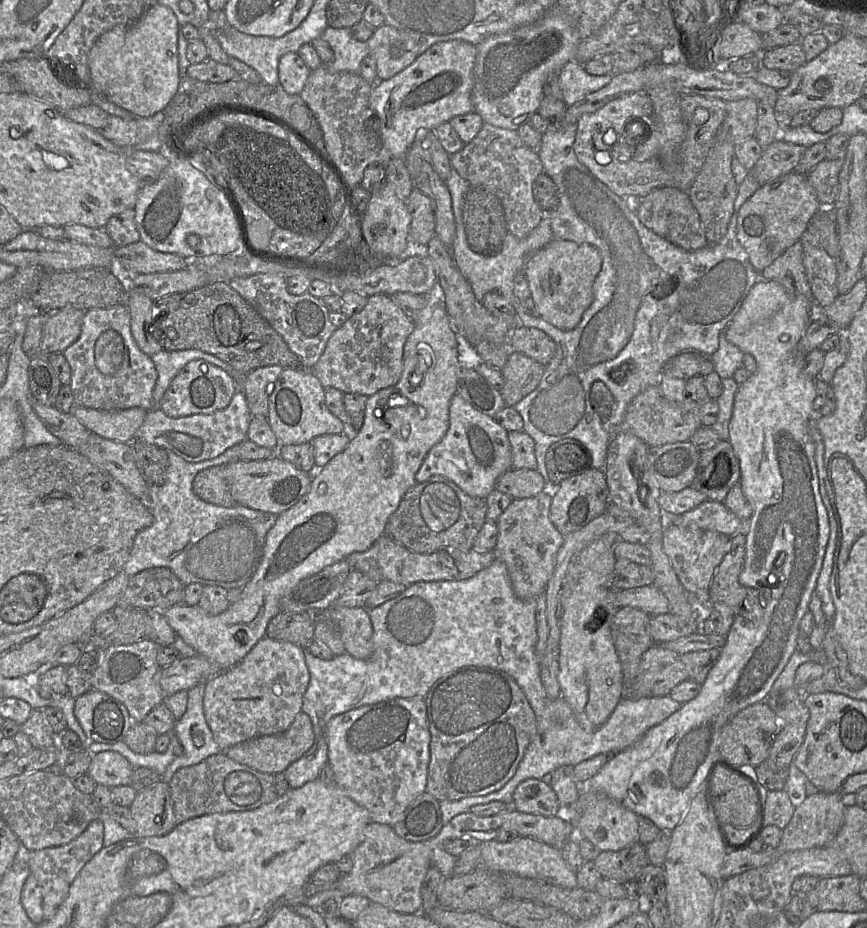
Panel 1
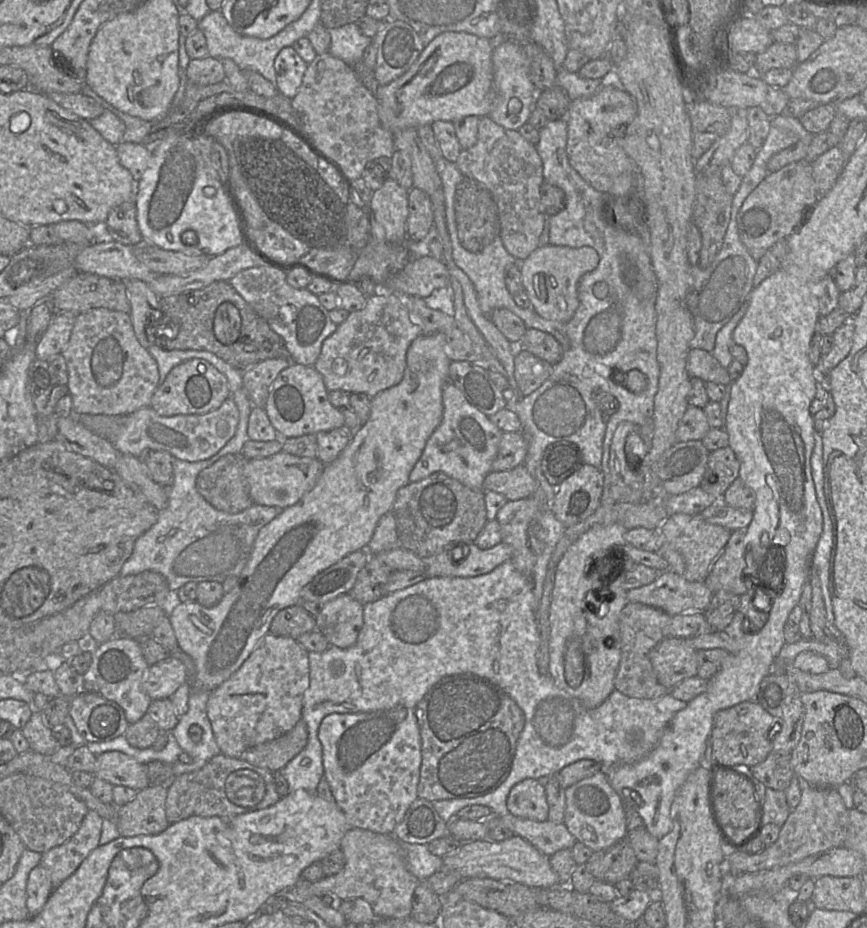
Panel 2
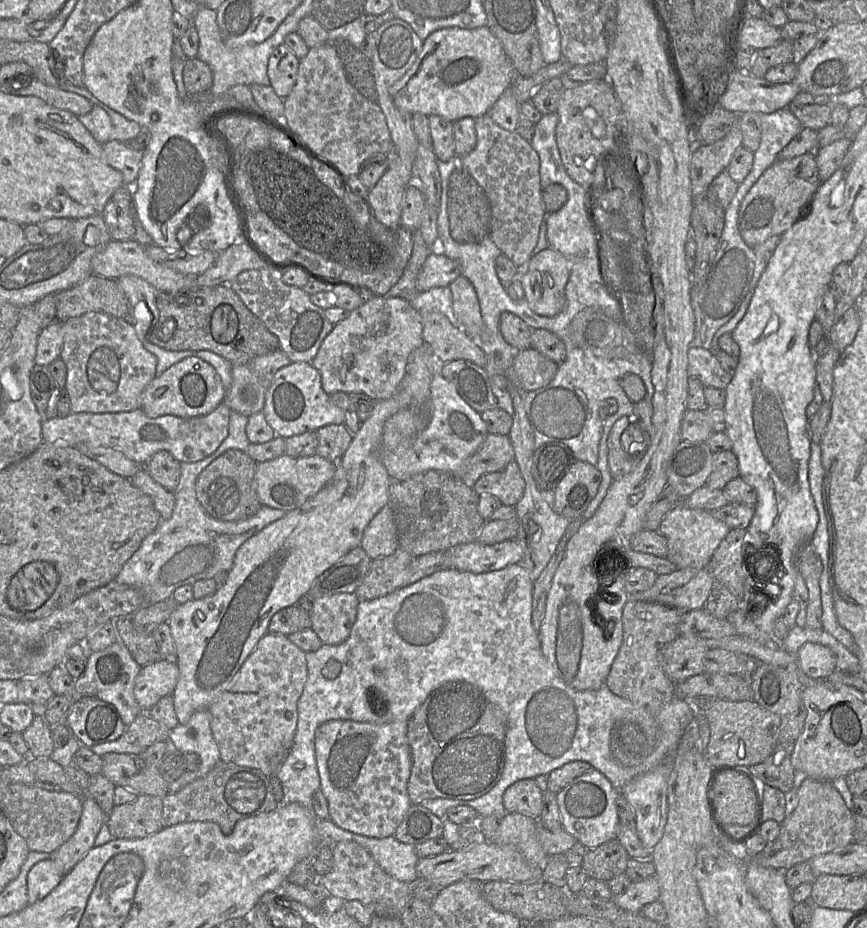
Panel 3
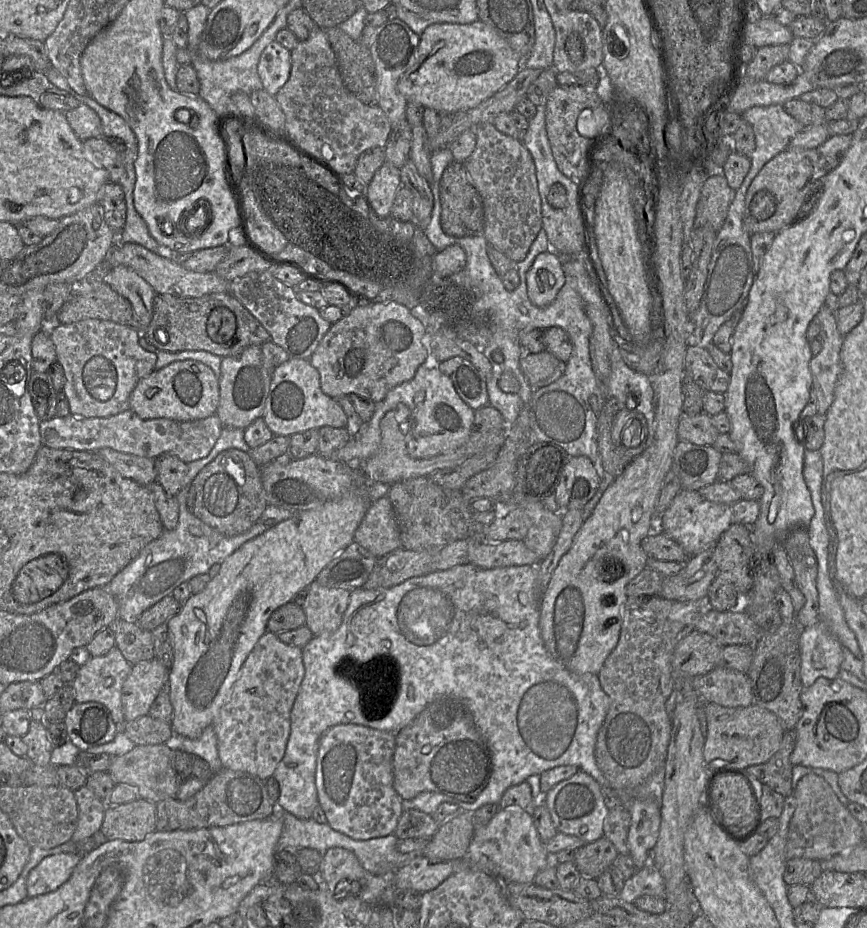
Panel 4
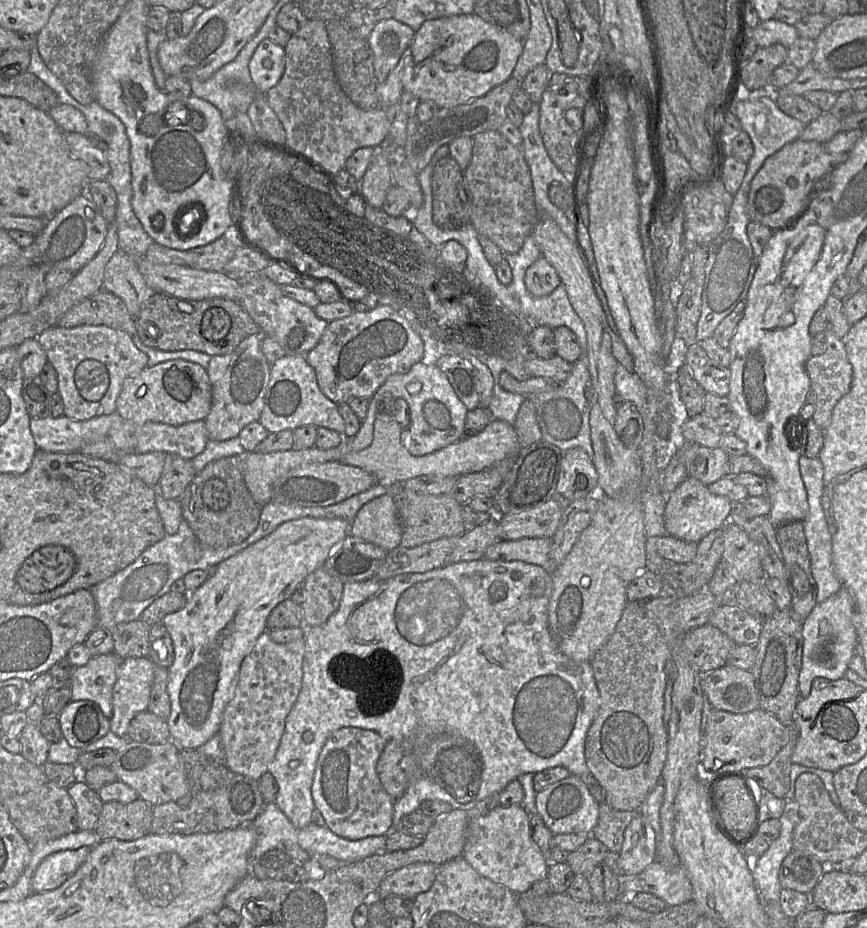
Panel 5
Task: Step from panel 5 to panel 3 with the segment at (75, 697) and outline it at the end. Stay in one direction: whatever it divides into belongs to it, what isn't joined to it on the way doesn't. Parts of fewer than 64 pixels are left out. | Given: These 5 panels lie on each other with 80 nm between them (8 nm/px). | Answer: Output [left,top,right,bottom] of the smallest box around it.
[75,640,142,727]

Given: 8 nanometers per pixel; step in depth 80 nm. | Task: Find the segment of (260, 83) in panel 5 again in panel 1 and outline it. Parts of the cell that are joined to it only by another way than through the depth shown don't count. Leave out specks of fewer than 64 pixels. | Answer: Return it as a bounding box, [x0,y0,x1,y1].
[279,52,311,95]

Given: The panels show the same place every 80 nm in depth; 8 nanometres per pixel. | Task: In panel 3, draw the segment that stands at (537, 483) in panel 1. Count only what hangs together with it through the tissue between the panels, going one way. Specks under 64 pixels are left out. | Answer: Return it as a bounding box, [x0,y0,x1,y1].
[473,460,525,506]

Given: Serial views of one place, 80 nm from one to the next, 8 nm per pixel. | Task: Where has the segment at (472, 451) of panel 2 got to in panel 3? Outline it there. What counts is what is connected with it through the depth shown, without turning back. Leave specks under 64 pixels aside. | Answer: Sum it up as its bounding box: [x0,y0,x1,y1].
[379,374,488,480]

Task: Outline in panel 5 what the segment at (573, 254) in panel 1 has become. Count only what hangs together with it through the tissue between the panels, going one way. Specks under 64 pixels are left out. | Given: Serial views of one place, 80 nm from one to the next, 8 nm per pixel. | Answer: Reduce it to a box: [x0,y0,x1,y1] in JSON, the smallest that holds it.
[525,258,561,297]

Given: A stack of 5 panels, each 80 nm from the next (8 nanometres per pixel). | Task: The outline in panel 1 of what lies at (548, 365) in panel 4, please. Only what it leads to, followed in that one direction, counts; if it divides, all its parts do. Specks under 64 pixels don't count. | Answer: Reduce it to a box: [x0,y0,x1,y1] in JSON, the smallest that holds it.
[501,352,546,406]

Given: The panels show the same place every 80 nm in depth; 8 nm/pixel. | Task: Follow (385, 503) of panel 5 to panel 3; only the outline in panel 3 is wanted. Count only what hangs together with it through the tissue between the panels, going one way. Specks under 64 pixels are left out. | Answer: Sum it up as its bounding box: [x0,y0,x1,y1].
[361,504,399,560]

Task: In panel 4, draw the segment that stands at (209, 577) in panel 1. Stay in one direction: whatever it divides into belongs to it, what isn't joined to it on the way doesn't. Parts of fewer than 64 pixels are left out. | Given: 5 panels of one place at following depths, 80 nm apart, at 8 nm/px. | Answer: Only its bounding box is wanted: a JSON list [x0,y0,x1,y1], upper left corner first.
[105,455,298,622]

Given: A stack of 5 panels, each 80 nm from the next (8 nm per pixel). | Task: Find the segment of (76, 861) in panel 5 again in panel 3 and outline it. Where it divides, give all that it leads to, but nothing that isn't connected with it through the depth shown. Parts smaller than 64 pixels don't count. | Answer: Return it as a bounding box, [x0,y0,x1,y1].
[27,859,64,904]

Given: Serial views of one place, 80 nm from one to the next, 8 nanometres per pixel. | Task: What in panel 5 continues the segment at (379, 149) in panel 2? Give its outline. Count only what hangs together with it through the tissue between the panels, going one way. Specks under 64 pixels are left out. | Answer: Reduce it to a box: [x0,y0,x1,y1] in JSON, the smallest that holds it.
[265,20,389,174]

